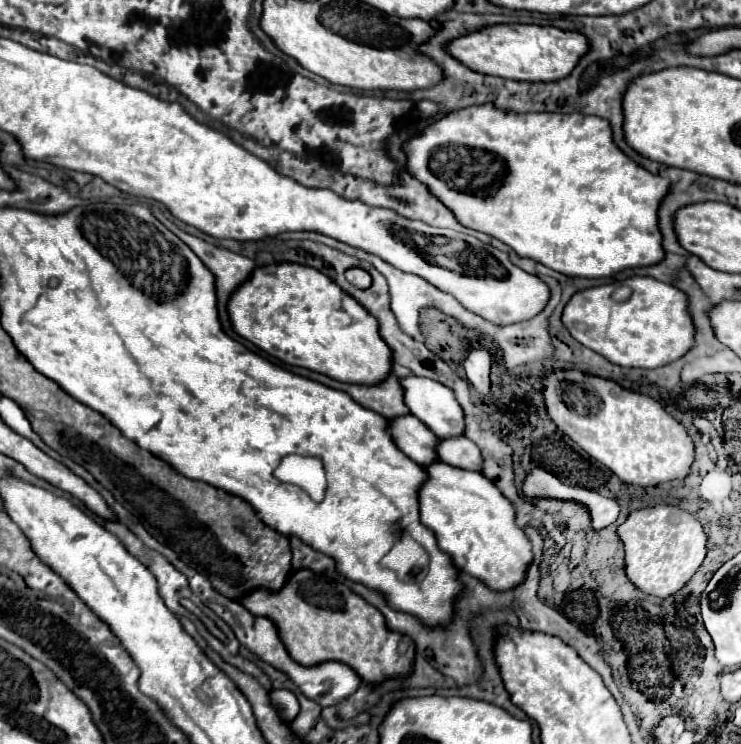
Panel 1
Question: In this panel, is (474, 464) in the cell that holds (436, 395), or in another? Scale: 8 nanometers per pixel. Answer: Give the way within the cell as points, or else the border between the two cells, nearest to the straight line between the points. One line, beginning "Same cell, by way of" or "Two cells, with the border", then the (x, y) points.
Two cells, with the border (439, 439), (465, 435)

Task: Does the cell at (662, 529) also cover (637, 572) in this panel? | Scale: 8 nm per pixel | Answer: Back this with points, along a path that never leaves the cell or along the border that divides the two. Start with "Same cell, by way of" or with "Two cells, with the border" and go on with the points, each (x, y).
Same cell, by way of (662, 538), (639, 568)

